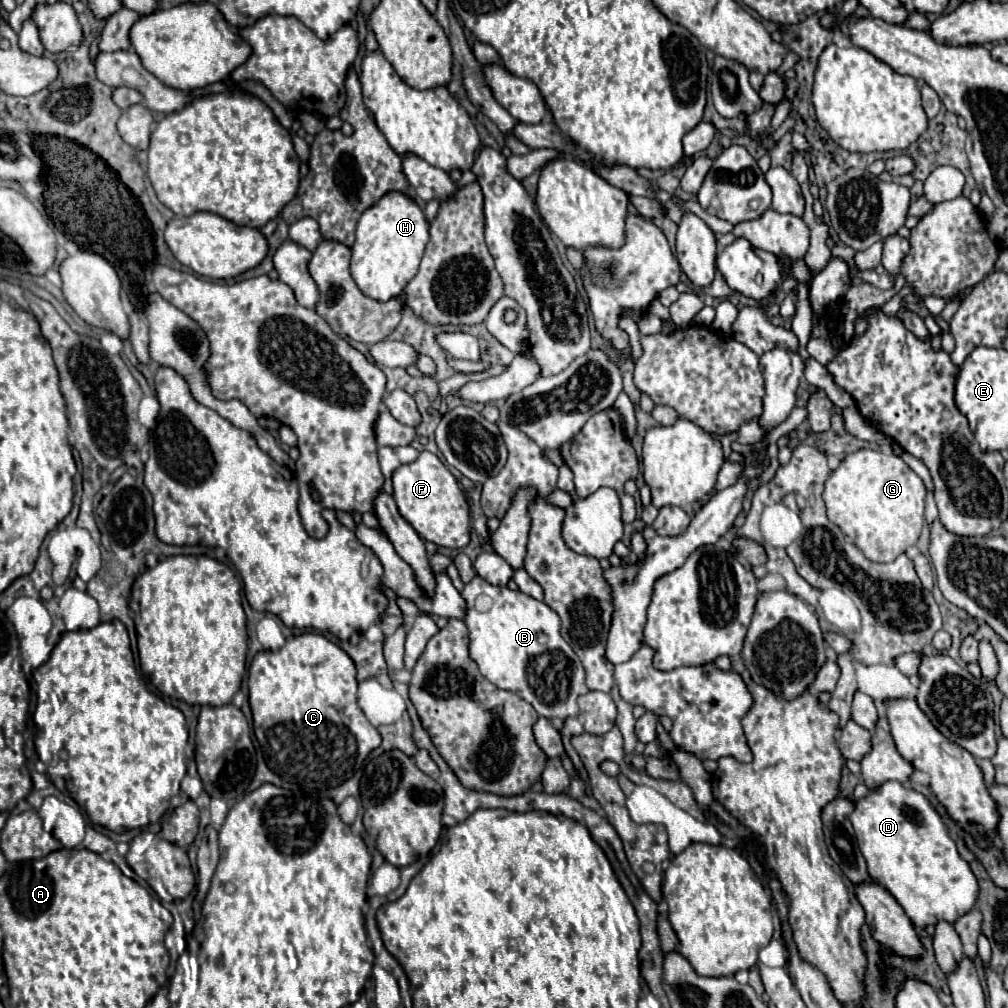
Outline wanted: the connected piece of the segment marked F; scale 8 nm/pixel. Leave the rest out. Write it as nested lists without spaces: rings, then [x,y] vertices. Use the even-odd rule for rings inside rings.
[[[420,452],[418,460],[400,466],[394,472],[392,484],[400,514],[424,540],[446,548],[464,548],[470,542],[470,508],[466,494],[438,456]]]

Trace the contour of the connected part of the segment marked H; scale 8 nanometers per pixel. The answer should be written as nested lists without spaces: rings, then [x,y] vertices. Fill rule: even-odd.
[[[386,192],[376,204],[372,204],[358,220],[356,242],[352,244],[350,272],[358,288],[374,300],[390,300],[404,290],[404,284],[418,272],[426,242],[428,220],[422,206],[408,194]]]

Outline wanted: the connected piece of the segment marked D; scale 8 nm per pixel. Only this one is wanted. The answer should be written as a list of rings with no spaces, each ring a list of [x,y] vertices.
[[[884,782],[878,790],[870,792],[866,798],[856,800],[856,810],[850,814],[856,840],[868,864],[868,874],[872,880],[882,884],[902,906],[916,930],[926,926],[936,926],[938,922],[956,922],[968,910],[974,908],[978,900],[978,880],[970,870],[968,862],[958,854],[956,842],[948,836],[948,830],[934,810],[930,800],[900,782]]]

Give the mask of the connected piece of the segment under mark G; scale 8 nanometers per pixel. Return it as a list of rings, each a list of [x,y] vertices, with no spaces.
[[[862,448],[848,454],[824,486],[828,518],[864,552],[868,560],[892,562],[918,542],[924,526],[926,488],[920,476],[900,456]]]

